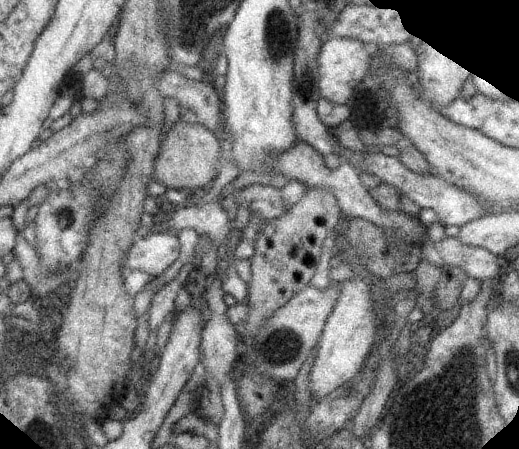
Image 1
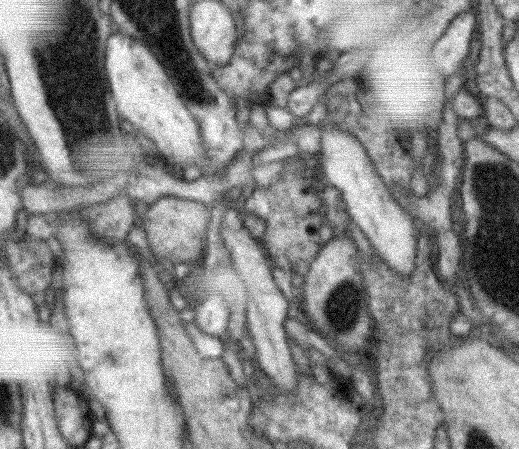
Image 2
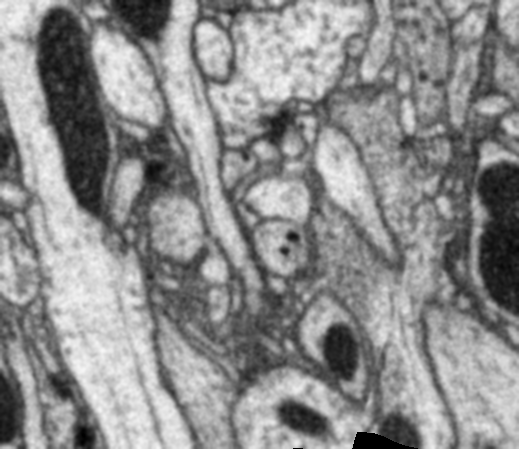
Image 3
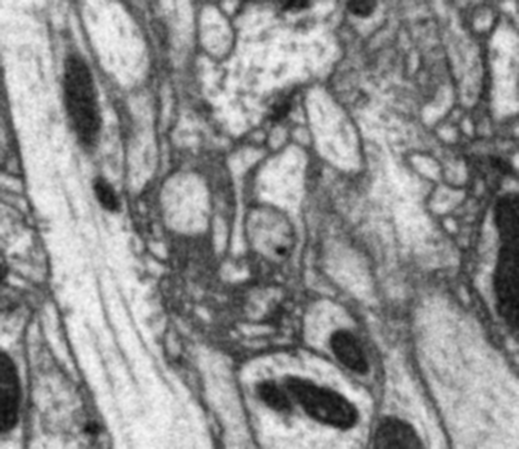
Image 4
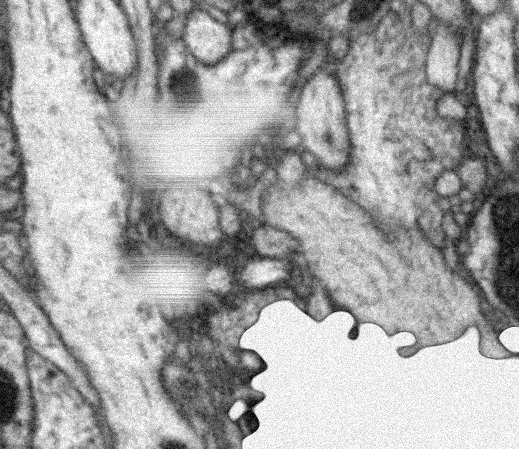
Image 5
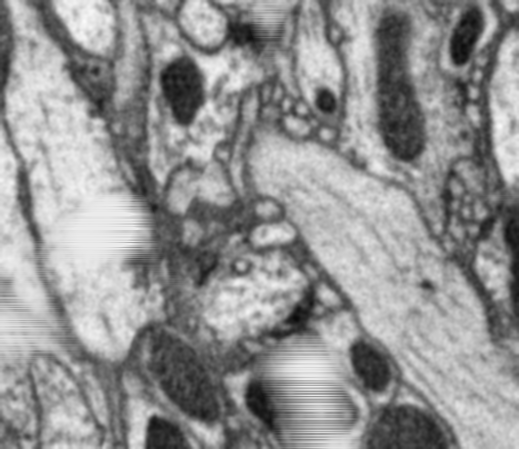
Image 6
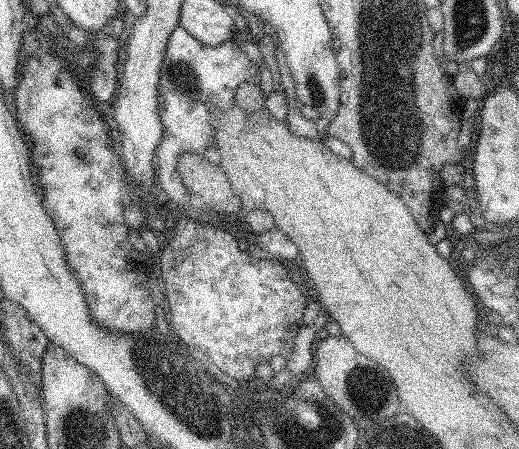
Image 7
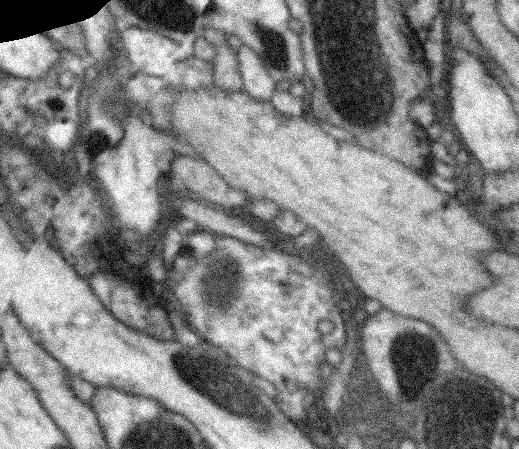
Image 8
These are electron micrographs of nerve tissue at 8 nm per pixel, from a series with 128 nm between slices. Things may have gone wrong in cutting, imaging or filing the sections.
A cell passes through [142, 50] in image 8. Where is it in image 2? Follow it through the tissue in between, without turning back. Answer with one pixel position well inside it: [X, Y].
[212, 28]

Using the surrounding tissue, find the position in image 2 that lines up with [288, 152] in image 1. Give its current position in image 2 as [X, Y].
[239, 162]

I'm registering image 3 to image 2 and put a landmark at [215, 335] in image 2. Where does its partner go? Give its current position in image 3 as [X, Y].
[207, 338]

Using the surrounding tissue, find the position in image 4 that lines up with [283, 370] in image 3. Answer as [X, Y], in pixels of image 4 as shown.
[288, 353]

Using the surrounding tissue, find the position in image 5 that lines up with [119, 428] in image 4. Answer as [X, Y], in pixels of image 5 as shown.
[123, 438]

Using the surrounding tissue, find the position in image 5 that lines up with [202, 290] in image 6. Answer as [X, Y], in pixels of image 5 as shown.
[201, 320]

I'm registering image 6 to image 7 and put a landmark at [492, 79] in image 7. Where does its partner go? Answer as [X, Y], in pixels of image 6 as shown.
[498, 71]

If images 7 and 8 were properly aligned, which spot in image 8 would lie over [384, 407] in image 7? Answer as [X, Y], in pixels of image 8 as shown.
[429, 360]

